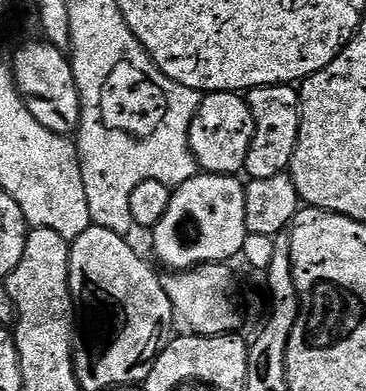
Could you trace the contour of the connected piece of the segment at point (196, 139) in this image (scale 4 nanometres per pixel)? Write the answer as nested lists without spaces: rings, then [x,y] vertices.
[[[207,93],[203,96],[200,107],[190,124],[190,149],[198,161],[199,170],[208,173],[229,173],[238,175],[246,168],[248,151],[254,134],[254,120],[250,104],[246,102],[245,96],[237,93]]]

